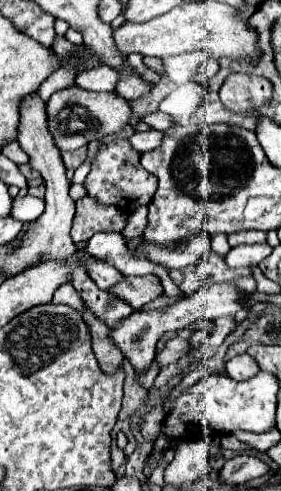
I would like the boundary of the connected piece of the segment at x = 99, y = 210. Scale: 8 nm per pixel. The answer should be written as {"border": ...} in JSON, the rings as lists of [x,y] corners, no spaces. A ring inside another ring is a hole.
{"border":[[[90,196],[76,202],[76,216],[70,231],[74,244],[92,238],[98,232],[120,232],[126,226],[128,214],[116,206],[100,206]]]}

